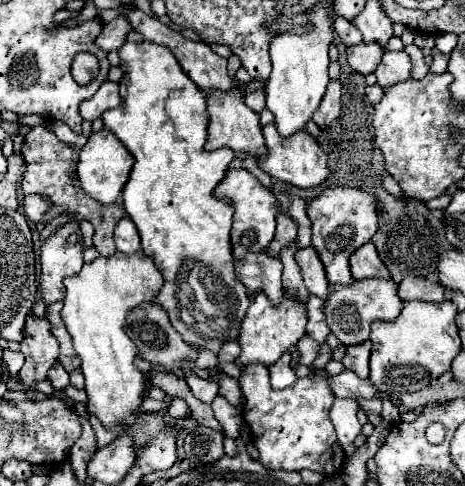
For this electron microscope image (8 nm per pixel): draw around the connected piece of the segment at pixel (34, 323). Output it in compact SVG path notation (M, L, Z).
M28 314L26 340L20 342L20 346L20 352L26 356L26 364L20 370L20 382L34 384L46 380L46 372L58 360L58 342L50 332L50 322Z

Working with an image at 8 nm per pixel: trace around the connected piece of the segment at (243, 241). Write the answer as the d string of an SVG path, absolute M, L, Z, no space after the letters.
M230 168L228 176L222 180L220 188L216 190L220 196L226 196L234 202L234 224L232 224L232 250L234 258L242 258L248 250L260 252L264 250L276 230L276 212L278 212L278 200L270 188L266 188L262 182L258 182L248 170L244 168Z

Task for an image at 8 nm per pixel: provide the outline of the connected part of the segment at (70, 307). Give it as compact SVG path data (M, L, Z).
M142 250L132 256L114 252L108 258L98 256L94 262L84 264L76 276L64 280L64 286L66 298L60 314L74 340L74 350L82 360L88 412L96 414L108 428L124 424L126 418L142 412L142 396L146 390L144 374L134 366L134 358L138 356L136 346L124 332L126 316L140 302L154 300L162 286L162 274Z

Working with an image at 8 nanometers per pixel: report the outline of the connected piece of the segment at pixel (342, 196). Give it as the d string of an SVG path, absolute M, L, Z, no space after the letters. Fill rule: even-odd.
M328 186L318 198L308 204L308 218L312 222L312 246L318 250L326 276L332 284L350 284L348 256L366 244L378 228L378 200L366 190L352 186Z

